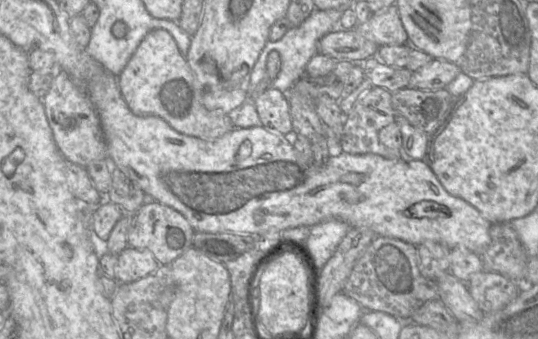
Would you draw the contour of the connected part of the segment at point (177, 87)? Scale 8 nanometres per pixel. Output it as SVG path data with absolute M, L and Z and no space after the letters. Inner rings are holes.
M152 30L143 38L117 81L121 96L132 113L158 116L181 134L212 140L234 129L228 115L204 107L187 60L166 30Z

